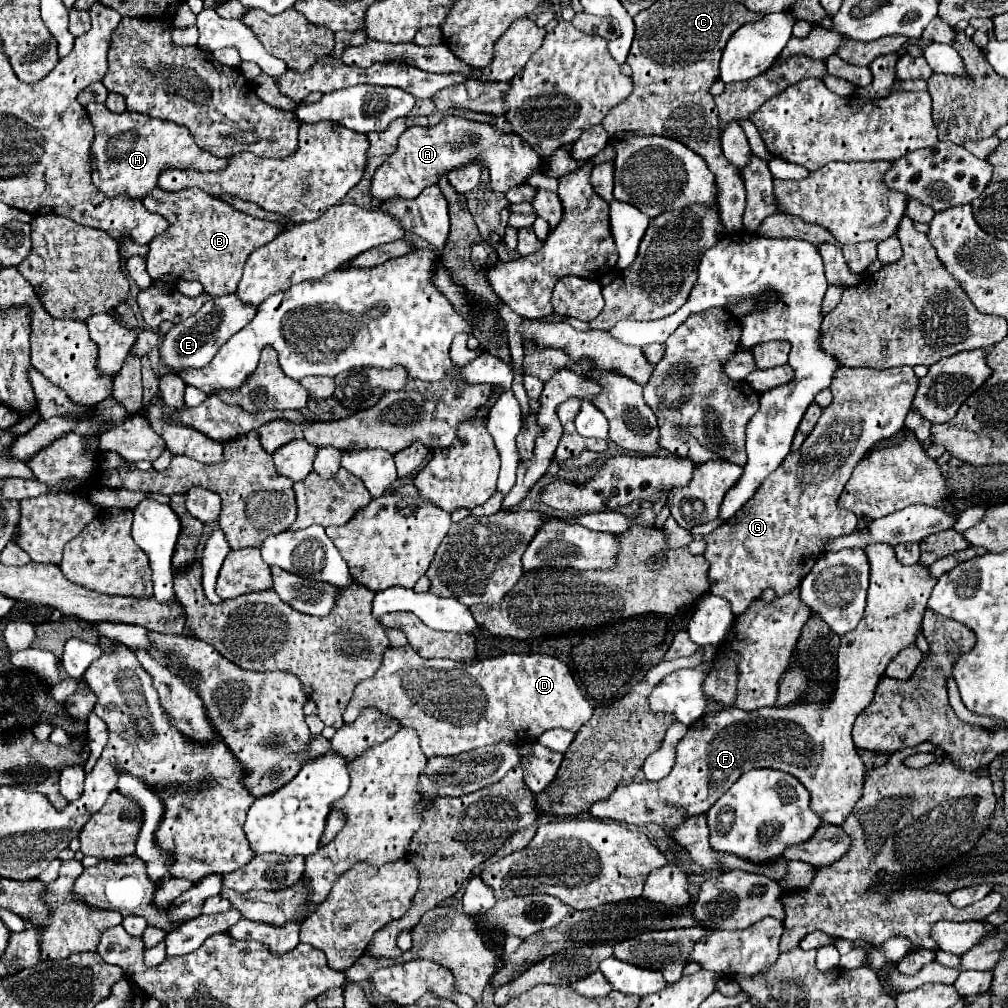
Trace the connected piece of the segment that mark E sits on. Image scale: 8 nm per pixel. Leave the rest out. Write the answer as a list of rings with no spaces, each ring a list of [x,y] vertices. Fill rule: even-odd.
[[[232,295],[214,297],[214,299],[206,301],[204,307],[194,317],[180,321],[164,335],[162,345],[160,345],[160,361],[166,367],[170,367],[172,373],[178,373],[182,369],[192,369],[192,367],[194,369],[206,367],[212,361],[212,357],[218,353],[220,345],[226,343],[244,325],[248,325],[248,321],[252,321],[254,313],[256,313],[254,305],[244,305],[242,301],[238,301]]]

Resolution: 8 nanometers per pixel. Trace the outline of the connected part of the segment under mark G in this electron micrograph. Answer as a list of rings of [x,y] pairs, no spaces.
[[[840,367],[830,385],[834,399],[822,411],[814,431],[808,435],[802,447],[796,453],[790,453],[786,461],[782,461],[782,465],[770,477],[766,477],[766,481],[758,487],[758,493],[754,493],[754,497],[730,521],[704,535],[704,541],[708,543],[704,557],[710,563],[710,593],[724,597],[730,603],[734,617],[740,617],[766,587],[772,587],[778,597],[790,593],[814,567],[828,539],[848,535],[856,529],[858,517],[852,511],[838,509],[836,501],[854,467],[870,451],[870,447],[880,439],[894,437],[904,427],[916,387],[918,377],[914,375],[912,367],[880,371],[866,367]]]

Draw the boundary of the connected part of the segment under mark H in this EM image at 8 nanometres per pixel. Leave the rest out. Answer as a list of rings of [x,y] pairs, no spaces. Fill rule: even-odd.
[[[102,103],[86,105],[88,117],[96,129],[92,143],[92,183],[108,195],[128,193],[134,199],[144,199],[150,189],[156,187],[158,175],[164,167],[194,167],[194,169],[222,169],[226,159],[204,153],[194,143],[190,131],[182,125],[174,125],[164,119],[152,119],[142,113],[112,113]]]

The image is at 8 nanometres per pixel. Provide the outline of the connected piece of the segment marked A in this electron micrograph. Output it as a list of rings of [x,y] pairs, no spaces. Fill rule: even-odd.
[[[448,115],[436,127],[408,127],[398,139],[396,151],[376,169],[370,183],[370,193],[380,203],[386,203],[394,197],[414,199],[422,193],[424,187],[438,183],[438,177],[442,173],[448,173],[450,169],[456,169],[470,161],[488,165],[492,179],[490,185],[498,193],[506,193],[510,187],[522,185],[524,179],[544,163],[542,157],[518,135],[502,135],[490,125]]]

